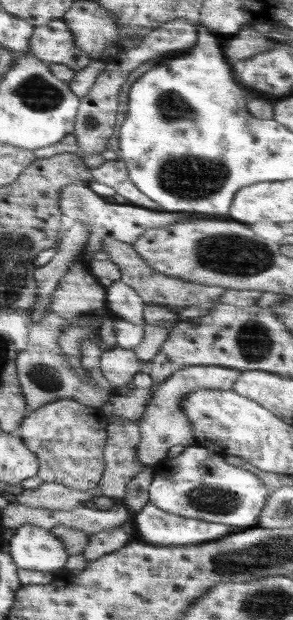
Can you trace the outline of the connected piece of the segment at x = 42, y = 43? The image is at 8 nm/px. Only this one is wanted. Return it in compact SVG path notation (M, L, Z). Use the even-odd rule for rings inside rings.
M55 19L43 26L35 26L29 49L39 61L67 66L70 70L83 70L92 59L75 45L75 37L63 19Z

